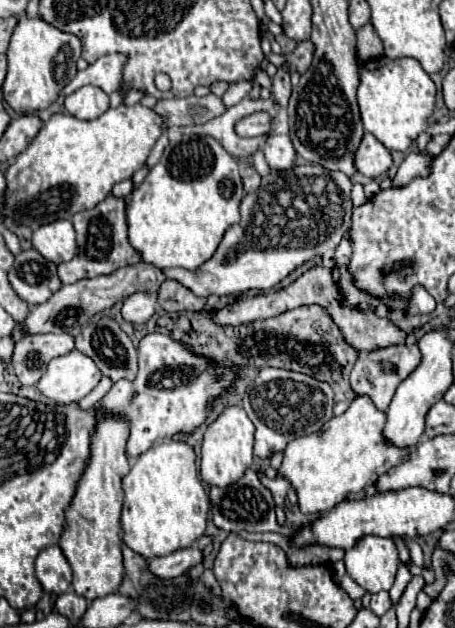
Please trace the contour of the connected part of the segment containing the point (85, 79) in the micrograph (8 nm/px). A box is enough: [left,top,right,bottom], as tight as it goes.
[62,54,124,96]

